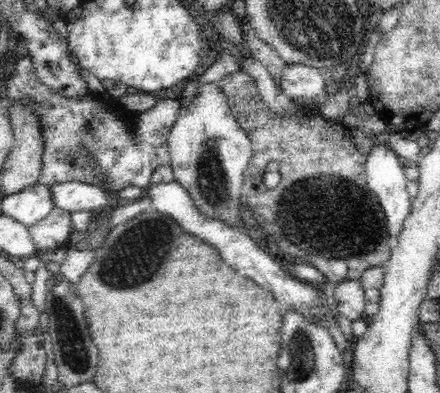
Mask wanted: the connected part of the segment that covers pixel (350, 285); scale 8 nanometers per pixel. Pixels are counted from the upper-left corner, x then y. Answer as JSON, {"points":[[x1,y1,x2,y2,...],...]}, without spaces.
{"points":[[342,280,334,283,332,299,336,301,336,311,346,319,354,321,364,315,364,288,359,280]]}

